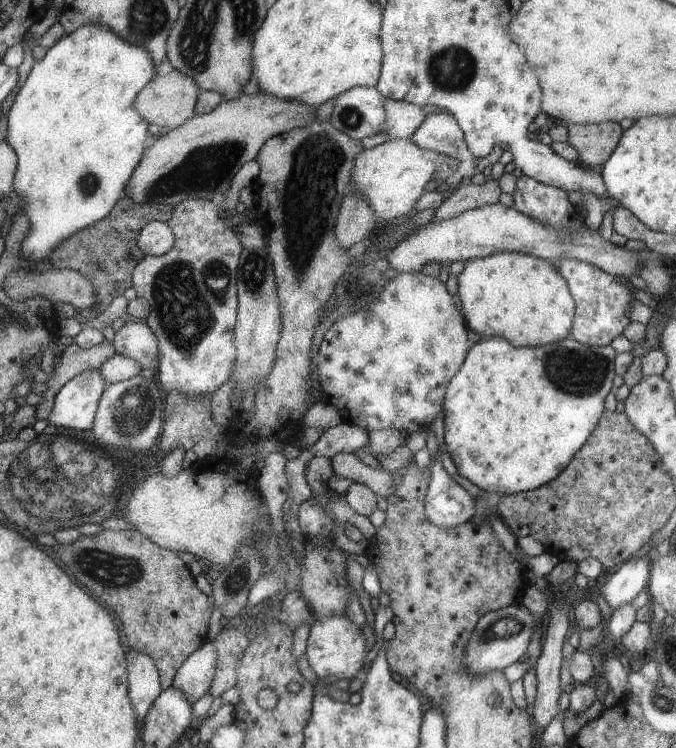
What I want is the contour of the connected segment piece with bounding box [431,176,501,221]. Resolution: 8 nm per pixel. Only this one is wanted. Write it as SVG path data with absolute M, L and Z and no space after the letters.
M491 176L482 185L475 185L471 182L467 185L461 184L450 192L444 202L435 210L431 221L449 219L464 211L496 204L499 202L500 194L498 179Z

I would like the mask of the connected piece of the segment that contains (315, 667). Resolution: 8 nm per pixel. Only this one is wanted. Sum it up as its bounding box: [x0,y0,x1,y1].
[305,616,366,683]

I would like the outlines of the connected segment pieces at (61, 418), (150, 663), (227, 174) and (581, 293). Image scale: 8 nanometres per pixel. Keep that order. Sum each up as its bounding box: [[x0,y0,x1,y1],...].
[[49,369,108,430],[128,650,162,727],[126,93,318,207],[555,257,637,346]]

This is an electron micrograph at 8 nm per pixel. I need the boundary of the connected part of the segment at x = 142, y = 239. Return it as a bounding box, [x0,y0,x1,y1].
[137,221,174,256]

